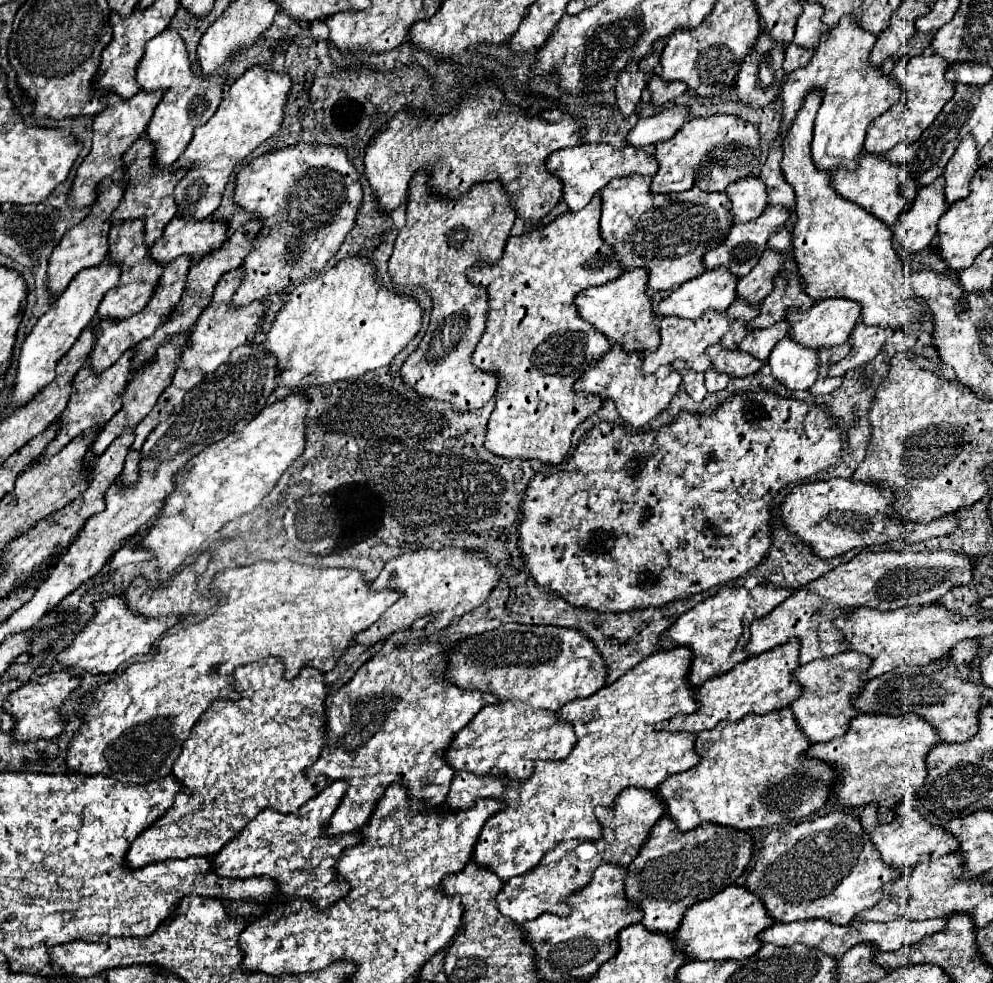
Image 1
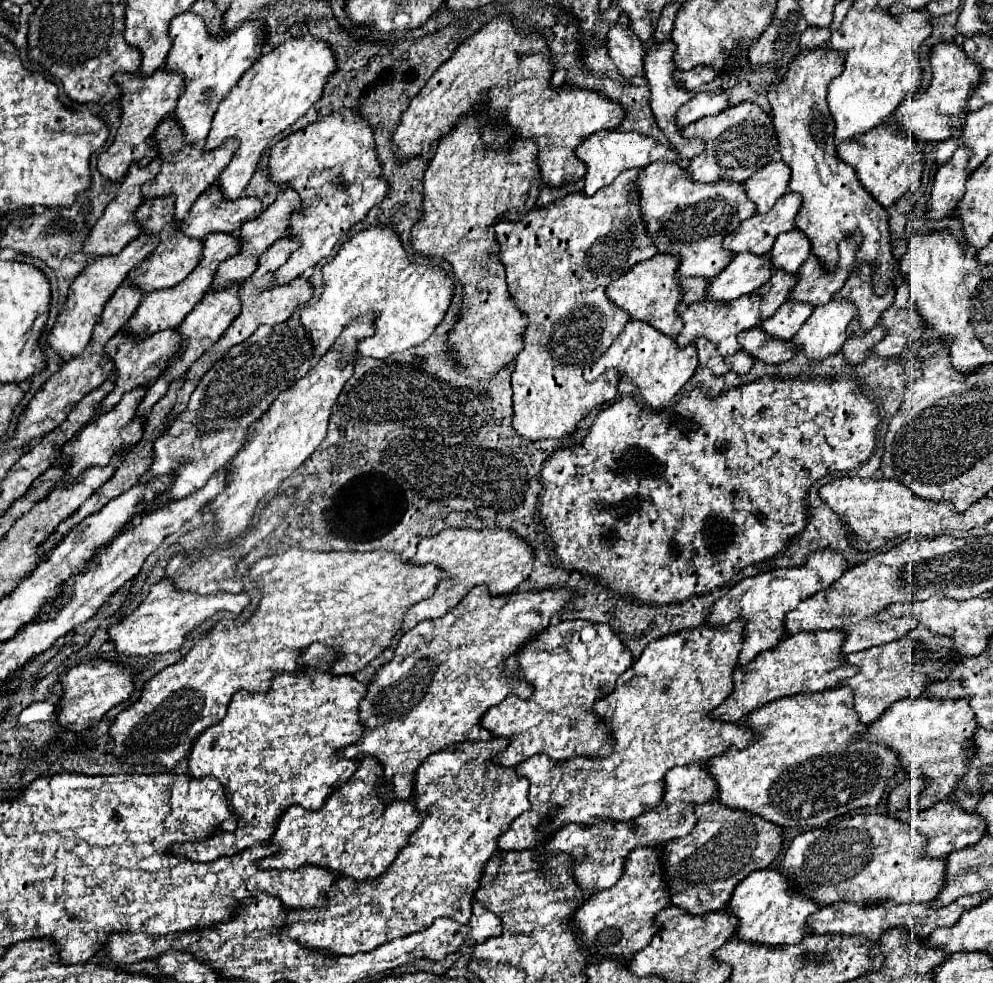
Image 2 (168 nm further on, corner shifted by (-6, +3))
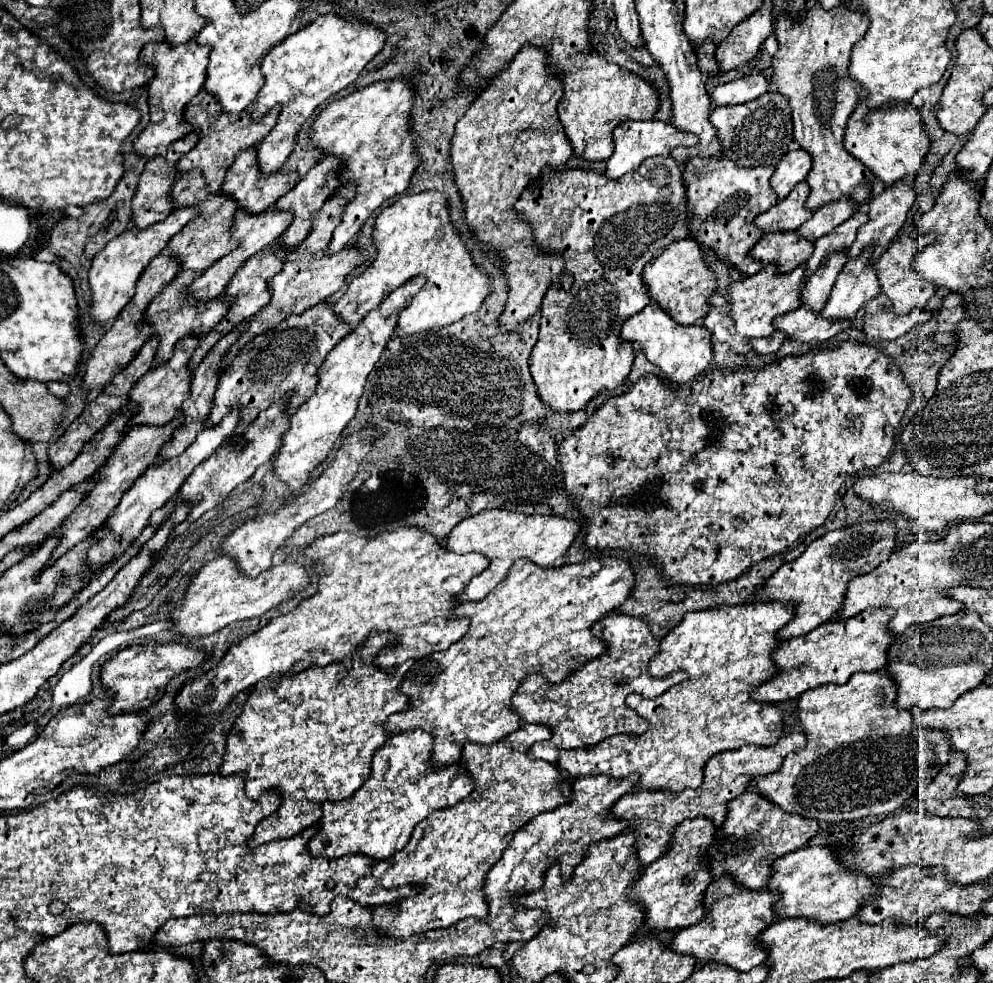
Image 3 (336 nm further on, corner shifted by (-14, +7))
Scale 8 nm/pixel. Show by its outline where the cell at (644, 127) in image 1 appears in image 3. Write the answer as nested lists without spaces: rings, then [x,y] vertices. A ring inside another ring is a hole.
[[[756,73],[756,75],[740,77],[726,85],[718,85],[710,97],[716,105],[736,105],[764,95],[766,91],[770,91],[770,85],[772,85],[770,77]]]

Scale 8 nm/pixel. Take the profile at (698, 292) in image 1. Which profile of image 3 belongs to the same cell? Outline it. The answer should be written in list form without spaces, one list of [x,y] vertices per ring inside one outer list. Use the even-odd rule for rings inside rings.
[[[798,231],[768,233],[752,249],[752,257],[762,263],[778,263],[780,273],[788,273],[794,267],[806,263],[812,257],[814,243],[800,237]]]

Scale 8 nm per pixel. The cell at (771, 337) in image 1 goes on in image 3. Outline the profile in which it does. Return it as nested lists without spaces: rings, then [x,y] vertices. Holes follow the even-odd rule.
[[[842,249],[840,253],[832,253],[824,259],[824,263],[808,279],[808,285],[802,291],[804,305],[808,305],[812,311],[824,309],[824,301],[828,301],[828,293],[832,291],[832,285],[842,267],[846,265],[846,261],[848,261],[846,249]]]

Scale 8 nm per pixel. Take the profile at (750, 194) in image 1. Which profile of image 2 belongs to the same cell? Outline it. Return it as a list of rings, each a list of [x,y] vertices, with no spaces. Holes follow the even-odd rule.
[[[778,161],[768,163],[764,169],[752,173],[748,181],[744,181],[744,189],[748,199],[756,205],[756,213],[768,213],[780,195],[788,193],[790,169]]]

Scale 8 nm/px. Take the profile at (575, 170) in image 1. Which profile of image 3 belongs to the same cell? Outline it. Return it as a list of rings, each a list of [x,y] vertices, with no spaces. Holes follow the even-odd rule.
[[[628,121],[628,123],[622,123],[616,127],[614,131],[614,155],[608,159],[608,165],[606,165],[606,175],[610,179],[618,179],[622,177],[624,173],[628,171],[634,171],[640,167],[640,163],[648,157],[654,157],[654,155],[670,155],[670,151],[674,147],[692,147],[696,145],[698,137],[688,133],[688,131],[680,131],[676,129],[676,125],[672,123],[664,123],[664,121]]]

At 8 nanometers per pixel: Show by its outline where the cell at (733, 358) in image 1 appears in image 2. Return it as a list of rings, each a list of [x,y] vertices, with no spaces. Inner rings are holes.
[[[760,327],[740,333],[738,343],[740,349],[746,351],[752,359],[762,361],[766,365],[780,365],[796,353],[796,345],[792,345],[792,341],[776,341],[764,335]]]

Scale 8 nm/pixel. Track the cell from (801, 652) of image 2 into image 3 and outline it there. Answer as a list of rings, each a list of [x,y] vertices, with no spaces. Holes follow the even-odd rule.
[[[868,609],[866,613],[860,613],[856,617],[828,621],[802,637],[784,639],[774,651],[774,663],[782,673],[770,679],[768,683],[760,685],[756,693],[752,693],[752,697],[756,701],[770,703],[788,701],[800,697],[804,691],[810,691],[826,683],[844,685],[858,671],[884,669],[888,645],[892,645],[892,641],[896,641],[898,637],[888,629],[890,619],[892,609]]]

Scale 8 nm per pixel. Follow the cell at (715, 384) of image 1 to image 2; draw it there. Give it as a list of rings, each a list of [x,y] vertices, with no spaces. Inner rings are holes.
[[[738,351],[736,355],[732,355],[732,357],[726,359],[726,365],[730,365],[730,371],[732,371],[732,373],[744,375],[744,373],[750,371],[750,367],[754,365],[754,361],[752,361],[752,357],[748,357],[744,351]]]

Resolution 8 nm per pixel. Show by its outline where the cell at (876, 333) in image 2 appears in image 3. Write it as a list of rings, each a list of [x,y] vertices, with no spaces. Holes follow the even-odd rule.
[[[878,293],[878,297],[874,297],[872,303],[866,303],[856,315],[866,335],[870,339],[882,341],[896,339],[910,331],[912,327],[928,321],[930,317],[932,317],[930,309],[912,309],[906,315],[896,315],[892,309],[892,301],[884,293]]]

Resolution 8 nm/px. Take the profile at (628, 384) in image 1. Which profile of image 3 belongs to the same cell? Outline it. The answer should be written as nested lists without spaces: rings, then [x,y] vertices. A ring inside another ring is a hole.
[[[656,301],[648,303],[640,313],[628,317],[622,325],[622,339],[630,343],[638,343],[638,347],[646,353],[648,361],[658,365],[666,379],[678,385],[686,385],[696,379],[702,371],[712,363],[712,341],[710,331],[704,325],[680,325],[668,317]]]

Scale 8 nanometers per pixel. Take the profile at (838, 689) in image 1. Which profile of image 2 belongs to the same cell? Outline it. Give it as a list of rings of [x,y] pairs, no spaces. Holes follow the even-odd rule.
[[[916,625],[904,637],[846,657],[846,665],[858,667],[858,673],[850,679],[838,683],[838,687],[850,687],[854,693],[854,709],[860,717],[860,723],[870,725],[876,721],[894,701],[920,697],[930,679],[946,679],[950,675],[950,665],[962,657],[954,653],[952,639],[944,635],[930,633],[924,625]]]

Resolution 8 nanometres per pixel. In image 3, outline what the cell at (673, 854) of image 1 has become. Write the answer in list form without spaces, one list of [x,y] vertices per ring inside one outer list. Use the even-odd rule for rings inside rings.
[[[746,791],[728,803],[726,823],[718,831],[716,843],[708,851],[708,869],[714,877],[732,875],[734,881],[740,881],[740,885],[748,889],[762,889],[770,881],[772,863],[778,857],[804,847],[818,831],[818,821],[788,813],[778,805],[772,805],[766,797],[760,797],[756,791]]]

